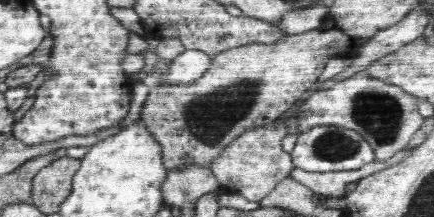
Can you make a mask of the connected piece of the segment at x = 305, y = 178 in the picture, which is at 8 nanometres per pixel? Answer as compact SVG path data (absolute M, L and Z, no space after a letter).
M407 147L395 153L393 157L379 162L373 160L367 165L363 165L359 169L352 169L349 171L328 171L328 172L309 172L304 169L294 168L289 176L295 179L298 183L309 187L314 194L320 194L330 198L340 198L346 193L346 185L354 182L359 182L359 179L377 173L379 168L391 167L401 163L407 157L407 154L413 151L413 147Z

